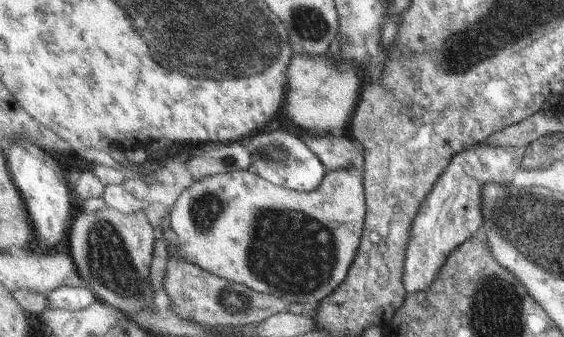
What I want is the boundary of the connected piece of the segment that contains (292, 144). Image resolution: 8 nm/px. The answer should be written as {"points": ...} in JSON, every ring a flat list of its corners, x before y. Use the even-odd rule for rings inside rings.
{"points":[[281,129,276,130,263,130,251,135,252,139,257,139,259,145,255,147,257,154,254,156,253,171,259,173,265,180,275,183,276,185,294,190,309,192,315,190,323,180,323,175,327,169,319,160,319,157,301,141,299,137,290,134,289,132]]}

